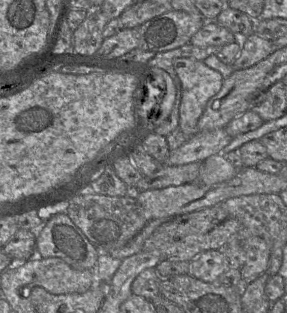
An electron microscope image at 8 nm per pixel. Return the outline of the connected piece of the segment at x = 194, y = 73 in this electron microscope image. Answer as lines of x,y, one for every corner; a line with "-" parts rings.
177,58
173,69
182,84
179,128
191,137
198,132
197,124
207,102
221,89
224,77
203,61

